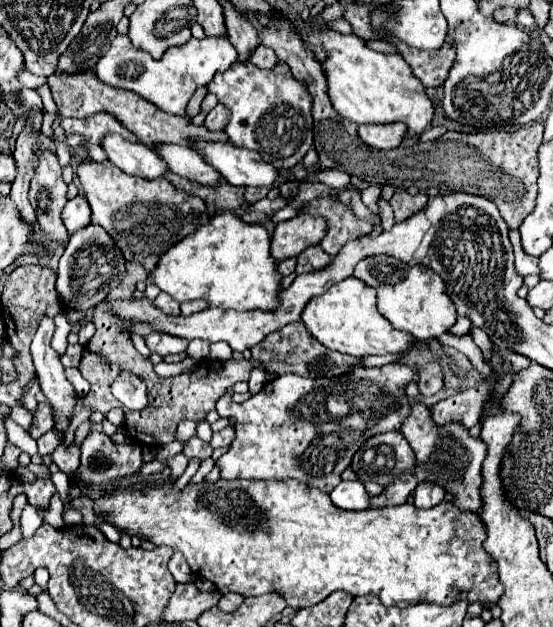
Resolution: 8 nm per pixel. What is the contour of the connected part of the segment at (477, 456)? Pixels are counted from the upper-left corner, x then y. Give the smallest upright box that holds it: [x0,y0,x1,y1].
[371,403,487,515]

